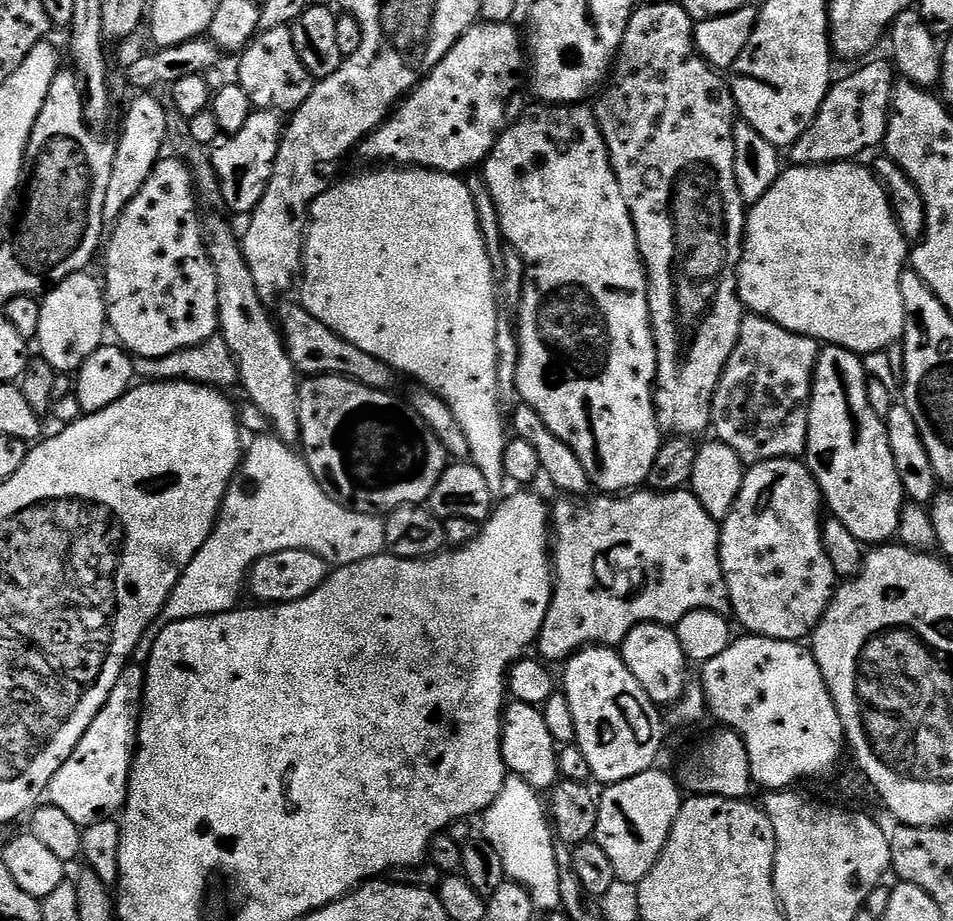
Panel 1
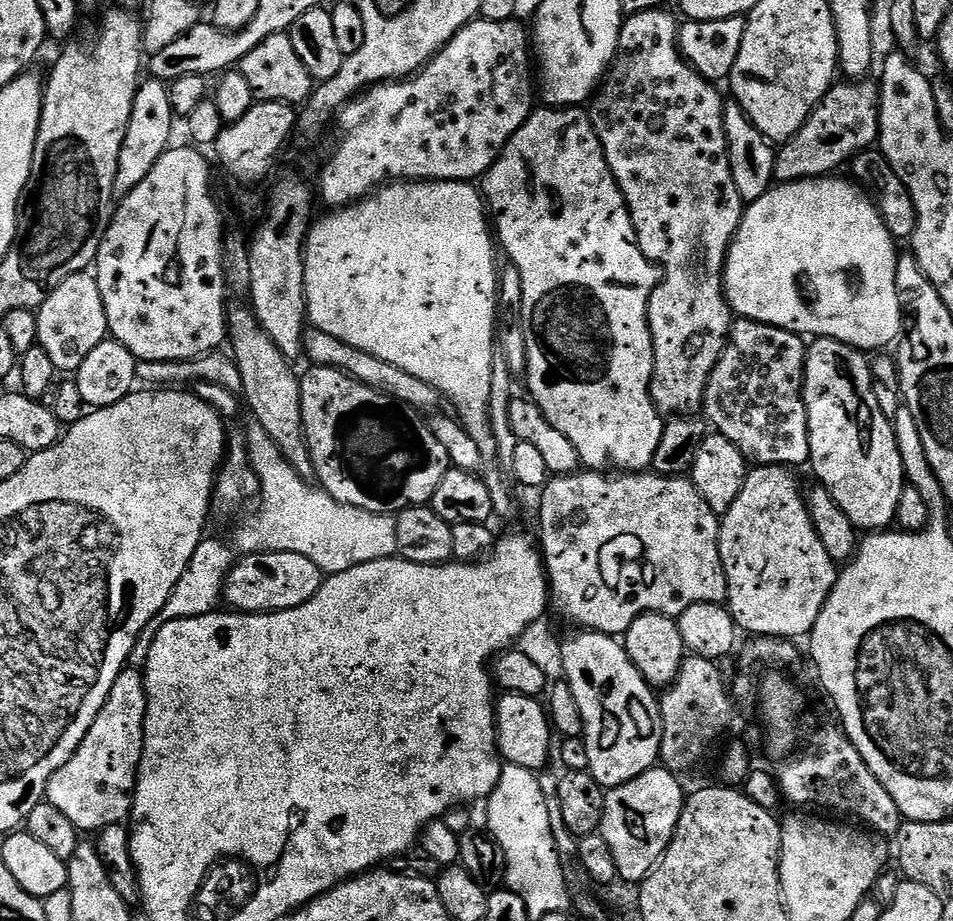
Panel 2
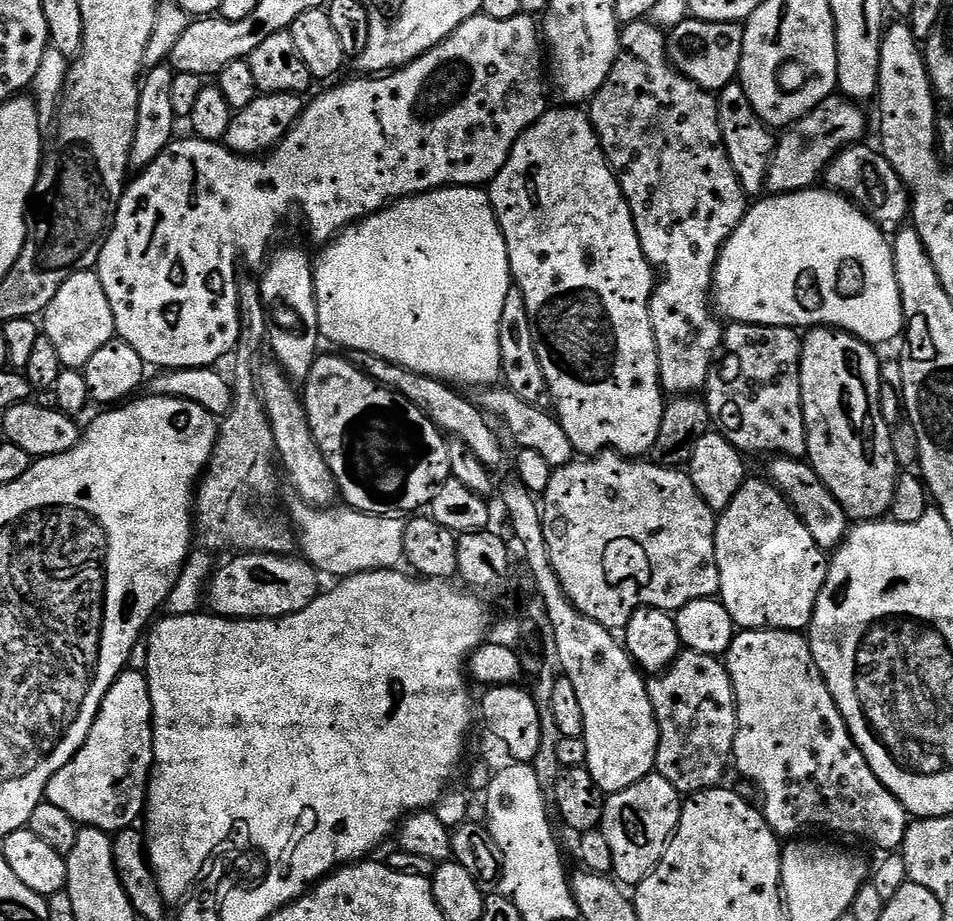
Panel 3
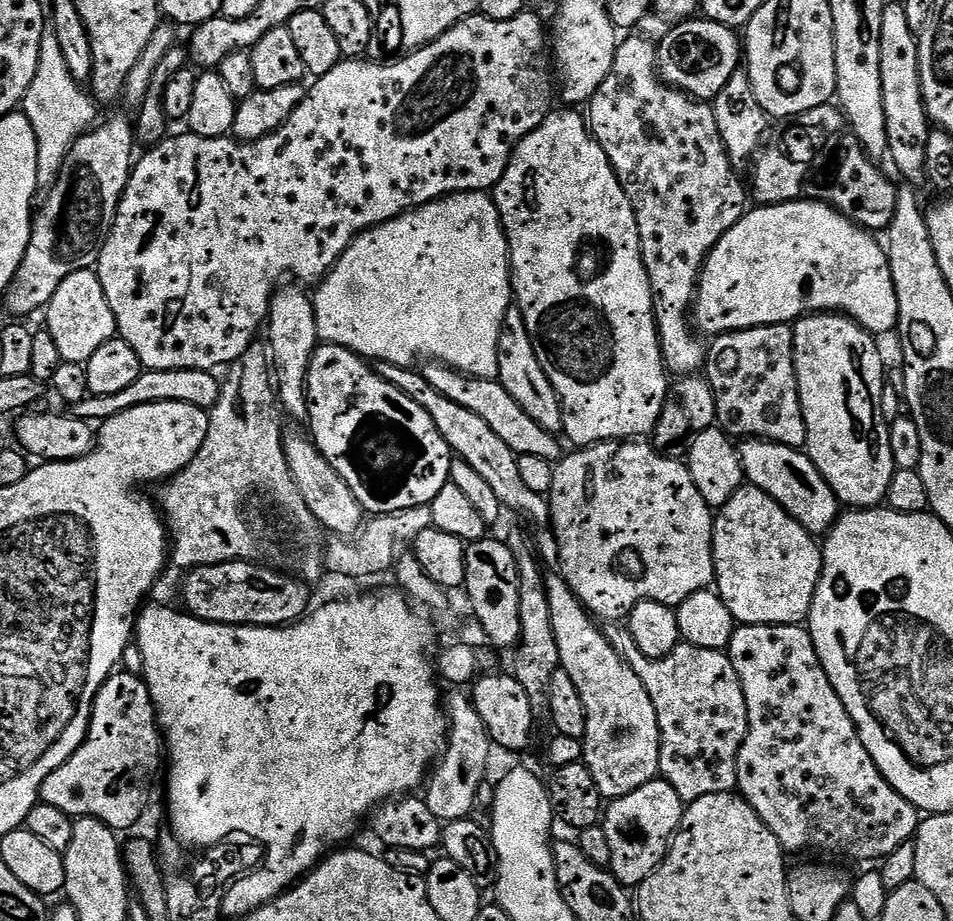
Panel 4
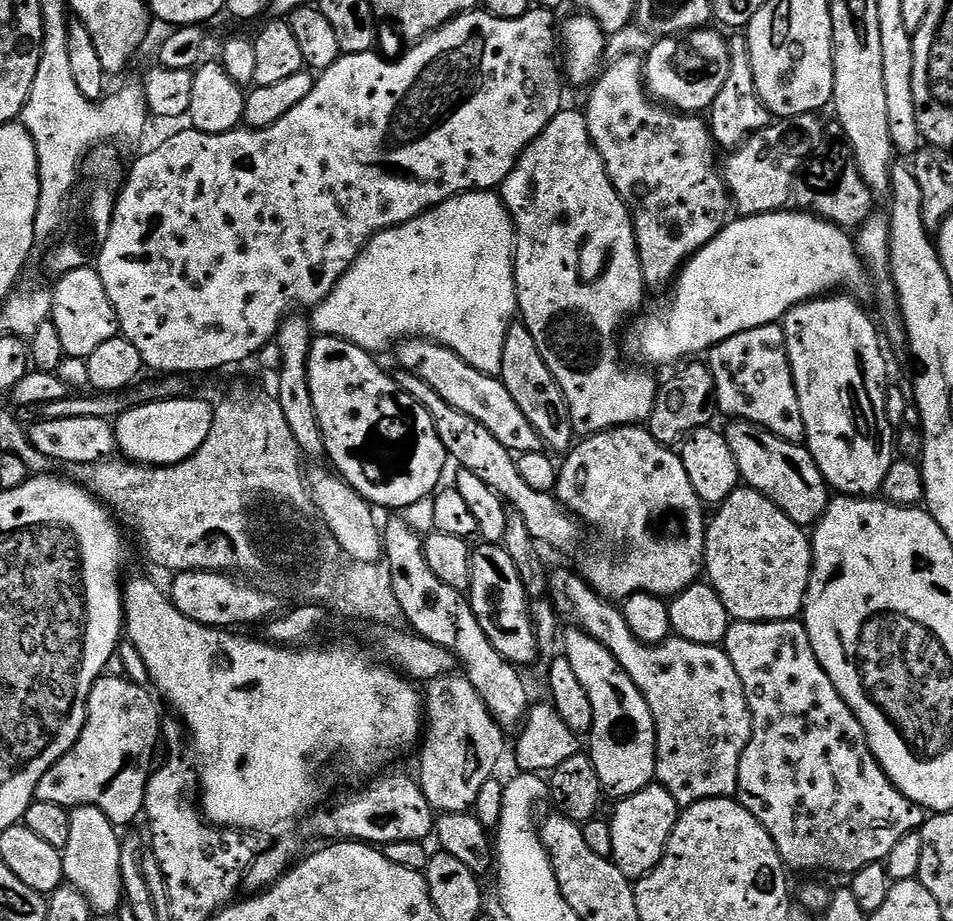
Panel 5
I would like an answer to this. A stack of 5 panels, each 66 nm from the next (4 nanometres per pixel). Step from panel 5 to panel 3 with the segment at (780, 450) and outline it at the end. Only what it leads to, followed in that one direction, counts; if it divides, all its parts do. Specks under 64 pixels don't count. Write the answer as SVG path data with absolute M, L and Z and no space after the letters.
M781 456L769 459L767 463L767 479L775 484L782 495L788 499L788 503L792 505L798 518L806 526L806 530L810 530L810 538L814 538L814 542L818 542L818 546L825 554L835 552L840 547L840 543L848 538L850 531L848 515L846 510L842 510L838 498L834 498L834 494L830 494L830 490L822 482L822 478L818 478L812 465L803 459Z

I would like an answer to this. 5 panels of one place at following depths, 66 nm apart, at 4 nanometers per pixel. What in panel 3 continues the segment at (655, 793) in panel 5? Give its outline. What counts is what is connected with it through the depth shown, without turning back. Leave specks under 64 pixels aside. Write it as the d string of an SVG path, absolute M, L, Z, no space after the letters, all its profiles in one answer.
M653 774L634 782L621 792L611 793L604 801L602 831L614 853L611 875L621 885L641 884L658 866L666 846L672 840L680 821L681 793L666 778Z

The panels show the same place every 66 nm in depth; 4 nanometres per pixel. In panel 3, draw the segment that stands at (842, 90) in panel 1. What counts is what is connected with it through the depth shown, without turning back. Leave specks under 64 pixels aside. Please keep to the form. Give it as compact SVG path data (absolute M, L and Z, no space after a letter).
M833 94L826 97L814 110L810 110L802 120L796 120L779 133L776 148L772 151L772 164L768 167L767 191L772 194L781 192L800 192L803 188L813 187L816 180L825 175L826 169L835 161L836 155L844 149L861 143L868 120L859 103L843 95Z

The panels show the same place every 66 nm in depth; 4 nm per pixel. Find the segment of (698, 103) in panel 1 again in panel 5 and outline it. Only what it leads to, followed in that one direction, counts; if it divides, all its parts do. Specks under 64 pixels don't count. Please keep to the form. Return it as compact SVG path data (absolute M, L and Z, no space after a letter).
M639 55L613 59L599 73L590 91L592 97L586 107L588 133L608 168L608 177L632 213L644 283L649 289L667 289L677 279L680 269L701 252L730 220L730 193L712 153L714 141L709 121L696 114L681 114L654 102L646 91L644 62Z

